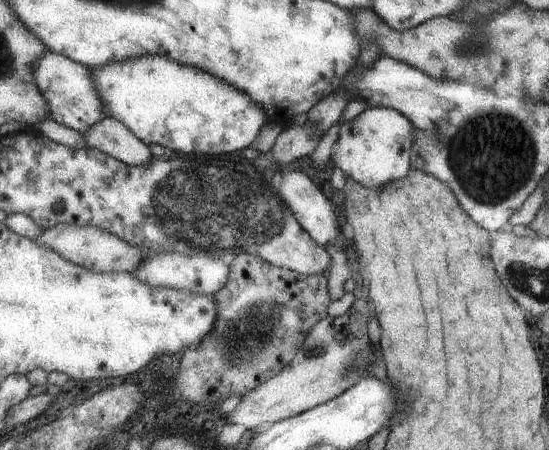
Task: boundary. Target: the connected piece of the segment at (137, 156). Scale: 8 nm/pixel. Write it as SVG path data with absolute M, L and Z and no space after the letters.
M104 117L96 125L90 126L88 132L82 132L82 136L87 147L102 151L130 166L148 164L153 158L149 145L123 122L112 117Z

